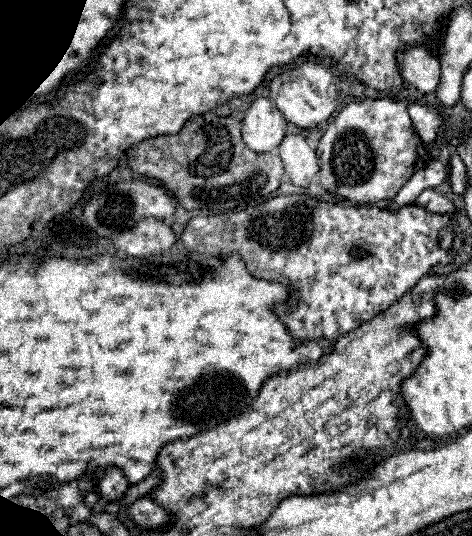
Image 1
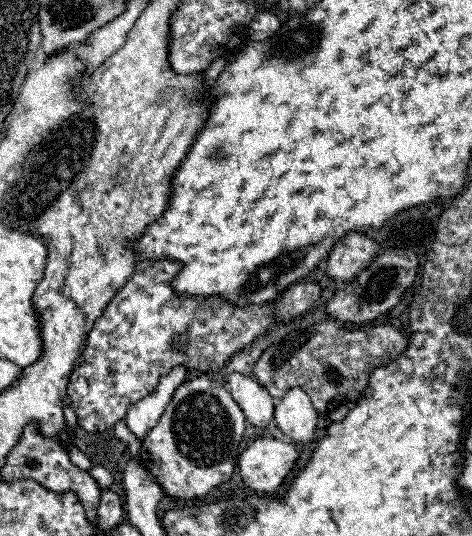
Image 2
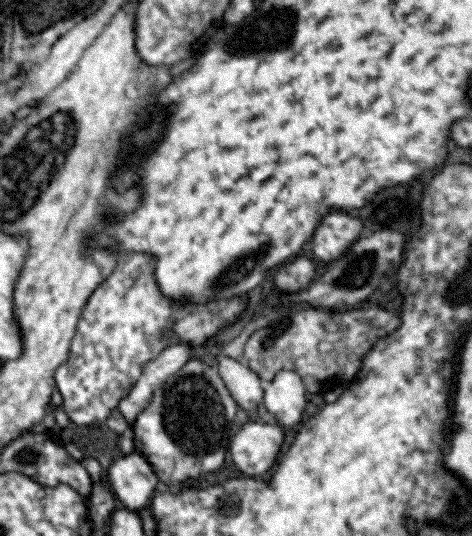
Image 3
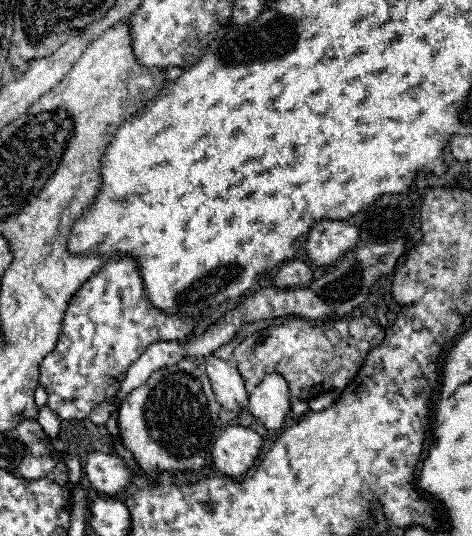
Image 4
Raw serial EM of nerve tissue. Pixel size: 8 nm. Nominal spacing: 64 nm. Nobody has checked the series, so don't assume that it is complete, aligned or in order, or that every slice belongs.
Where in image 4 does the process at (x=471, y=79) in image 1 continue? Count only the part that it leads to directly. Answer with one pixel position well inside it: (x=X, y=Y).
(x=110, y=519)

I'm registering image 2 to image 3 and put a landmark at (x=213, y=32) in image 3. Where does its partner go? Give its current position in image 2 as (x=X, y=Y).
(x=237, y=46)

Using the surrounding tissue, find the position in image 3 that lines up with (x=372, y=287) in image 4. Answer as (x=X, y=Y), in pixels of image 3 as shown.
(x=380, y=277)

